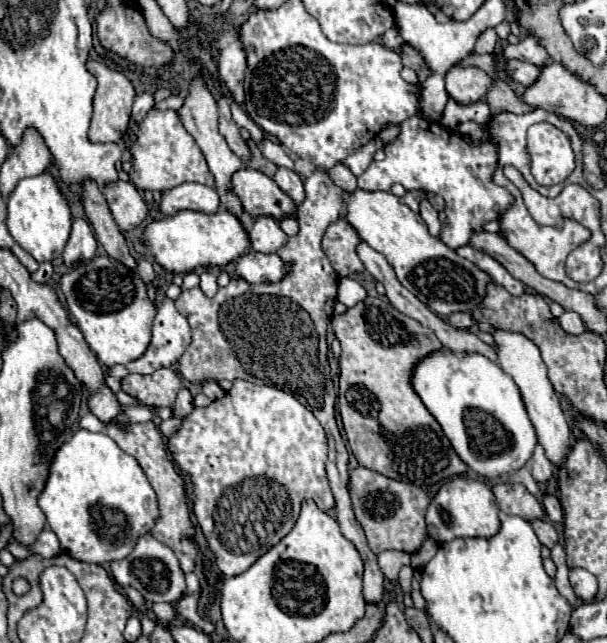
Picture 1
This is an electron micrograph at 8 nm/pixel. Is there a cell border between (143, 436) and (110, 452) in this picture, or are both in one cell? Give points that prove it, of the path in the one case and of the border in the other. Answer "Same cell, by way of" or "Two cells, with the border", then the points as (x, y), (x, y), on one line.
Two cells, with the border (106, 431), (119, 445), (121, 450), (134, 456), (139, 461), (153, 490), (156, 492), (160, 510), (159, 517)

